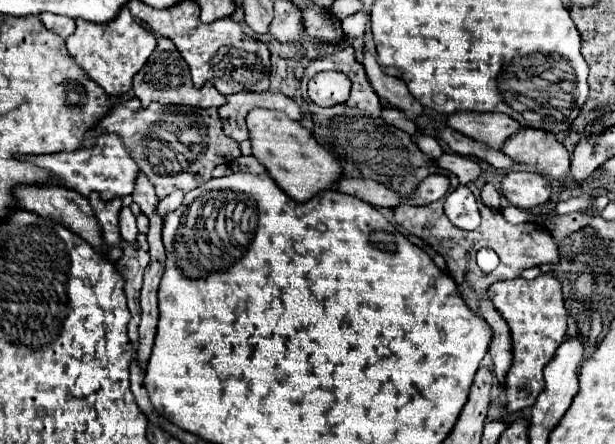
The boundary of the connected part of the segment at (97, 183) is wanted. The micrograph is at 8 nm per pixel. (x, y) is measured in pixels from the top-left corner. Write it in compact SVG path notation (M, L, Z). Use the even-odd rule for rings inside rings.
M113 133L101 135L99 137L101 145L95 145L91 149L77 149L71 153L51 153L51 155L29 155L27 159L31 163L35 163L41 169L47 169L49 173L53 173L65 187L75 189L81 195L89 195L91 191L99 193L105 201L113 199L113 197L123 197L123 195L131 195L133 191L133 181L135 175L139 171L137 163L129 157L129 153L125 151L121 139Z

